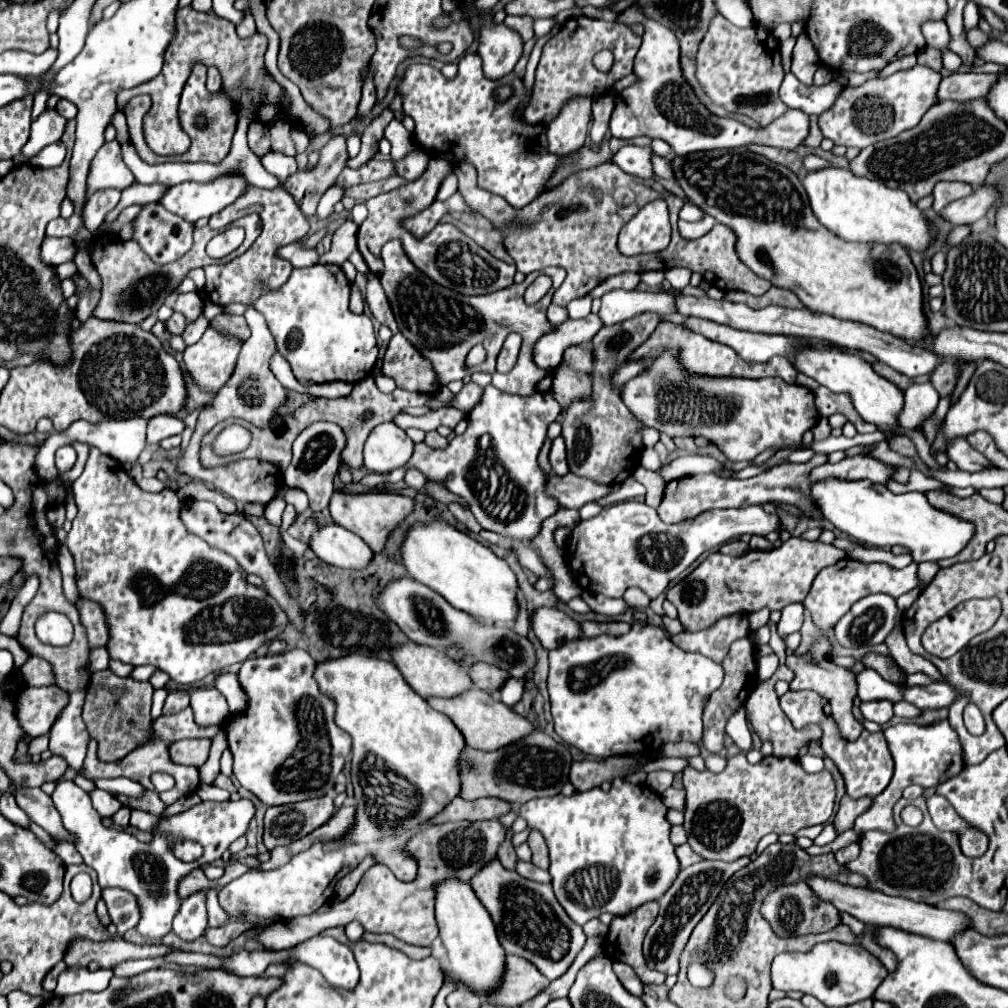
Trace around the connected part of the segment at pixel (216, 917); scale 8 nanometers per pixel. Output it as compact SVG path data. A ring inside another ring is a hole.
M207 890L207 912L209 912L209 926L221 926L221 924L225 924L225 920L229 918L227 914L225 914L225 910L221 908L221 904L219 904L219 900L217 900L217 892L215 890Z

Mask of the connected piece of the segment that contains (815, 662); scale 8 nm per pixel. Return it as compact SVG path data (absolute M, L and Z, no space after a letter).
M817 638L813 642L813 646L809 648L809 652L805 652L801 656L799 654L787 656L785 664L795 674L795 678L791 680L789 688L791 690L805 690L805 688L809 688L809 690L815 690L819 696L823 696L831 704L831 714L837 720L837 726L839 726L841 734L847 740L855 740L863 732L863 726L859 722L855 722L855 716L853 716L853 700L857 698L857 674L851 668L833 664L829 660L829 652L831 652L829 638Z

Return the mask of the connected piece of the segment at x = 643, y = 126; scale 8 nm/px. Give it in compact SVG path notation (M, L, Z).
M627 8L619 14L623 24L641 22L645 26L643 44L639 48L639 56L635 58L635 74L639 76L639 84L625 88L615 99L609 130L615 138L635 138L649 136L661 138L671 144L677 156L687 156L693 152L717 150L717 148L737 148L747 144L765 144L775 148L793 150L805 142L809 134L809 116L801 110L789 110L767 128L753 130L733 118L717 118L711 116L705 106L695 98L693 90L681 76L679 68L679 40L675 32L647 20L637 8Z

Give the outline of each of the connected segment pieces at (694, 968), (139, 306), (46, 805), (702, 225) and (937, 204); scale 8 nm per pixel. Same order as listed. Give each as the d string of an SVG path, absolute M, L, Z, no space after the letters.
M693 956L693 964L689 966L689 980L693 986L709 986L713 982L713 972L705 966L701 956Z
M251 214L249 216L249 230L247 230L247 236L245 236L245 242L233 251L231 254L215 260L209 258L205 254L205 246L207 242L217 235L215 230L211 230L209 226L205 228L195 228L195 244L193 248L183 256L183 260L177 260L173 264L165 264L165 266L159 266L159 264L153 264L149 260L149 256L145 256L145 252L141 252L139 244L133 242L133 240L127 240L125 244L113 240L113 238L107 238L107 236L101 236L95 246L93 246L93 252L91 252L91 260L103 280L103 290L101 290L101 302L97 304L95 308L95 314L97 318L101 320L119 320L119 322L133 322L133 324L139 324L143 322L147 316L155 314L167 300L167 296L177 288L177 284L185 278L185 274L191 270L191 268L203 268L207 264L226 264L234 258L244 254L250 246L255 242L255 238L259 236L261 232L261 220L257 214Z
M15 788L13 796L19 804L19 808L41 828L45 828L53 838L65 840L73 844L73 836L61 828L61 816L53 808L51 796L47 796L41 788Z
M705 216L701 222L681 222L681 234L685 236L685 238L699 238L701 234L707 234L711 228L713 228L713 224L715 224L715 220L711 218L711 216Z
M943 180L943 182L937 182L935 184L935 190L933 190L933 210L935 212L941 212L951 200L957 200L957 198L963 198L963 196L969 196L973 192L973 186L965 184L965 182L949 182L949 180Z

